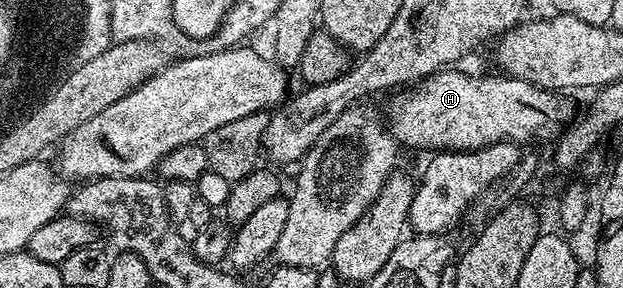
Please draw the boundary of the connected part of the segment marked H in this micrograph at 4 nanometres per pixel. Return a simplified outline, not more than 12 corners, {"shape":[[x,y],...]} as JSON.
{"shape":[[448,66],[391,104],[404,149],[550,141],[562,91]]}

